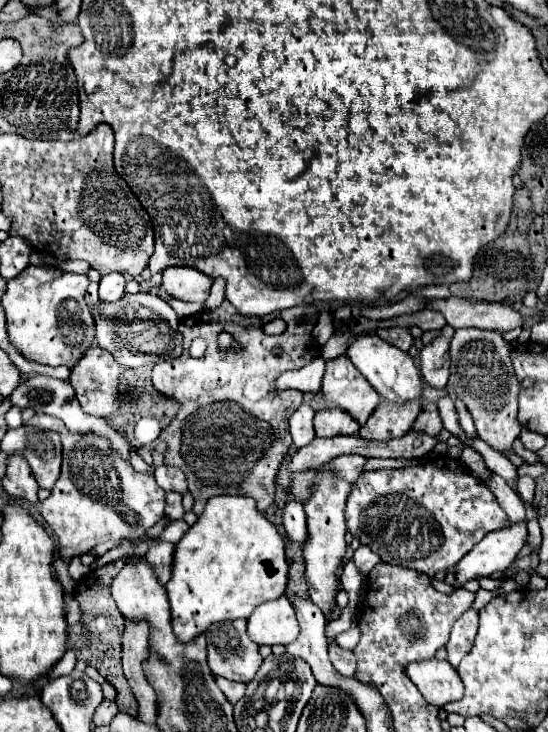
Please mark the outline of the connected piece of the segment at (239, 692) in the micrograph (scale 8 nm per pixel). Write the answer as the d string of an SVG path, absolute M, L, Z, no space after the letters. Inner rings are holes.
M216 677L214 681L216 681L216 685L220 687L220 691L226 695L226 699L228 699L232 705L238 703L238 701L244 697L246 685L238 683L238 681L228 681L228 679L222 679L222 677Z

